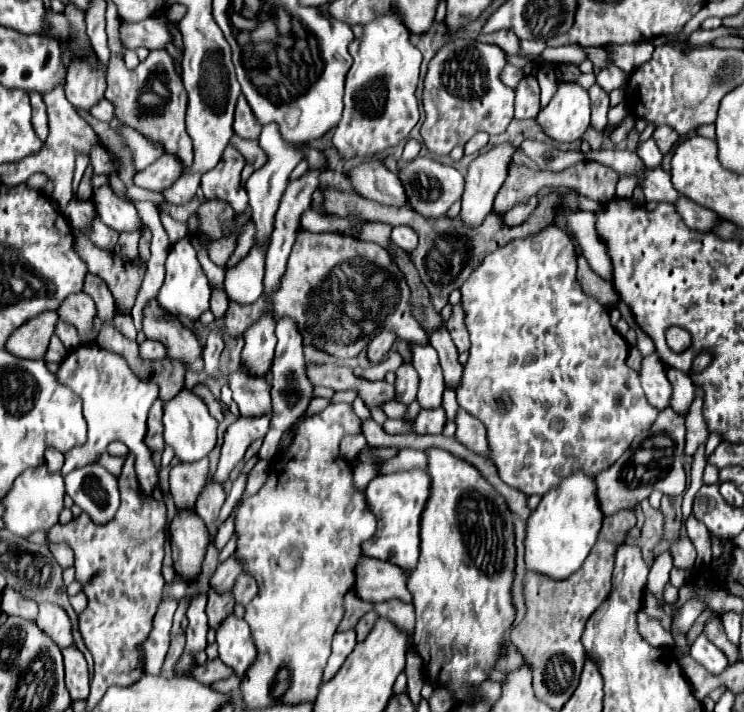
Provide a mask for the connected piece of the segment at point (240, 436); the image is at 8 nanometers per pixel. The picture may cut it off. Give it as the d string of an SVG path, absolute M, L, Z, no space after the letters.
M265 413L261 417L239 417L235 423L231 423L225 431L225 441L221 447L221 459L215 473L215 481L223 483L229 473L235 469L235 465L243 459L247 447L255 439L263 439L269 431L271 413Z

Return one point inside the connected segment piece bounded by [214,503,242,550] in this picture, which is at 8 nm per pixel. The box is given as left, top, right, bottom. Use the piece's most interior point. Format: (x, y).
(226, 529)

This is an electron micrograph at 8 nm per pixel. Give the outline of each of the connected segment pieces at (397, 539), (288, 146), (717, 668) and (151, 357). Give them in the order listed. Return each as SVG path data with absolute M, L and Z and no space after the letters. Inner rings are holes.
M411 469L377 475L365 489L365 495L369 509L377 515L377 533L363 543L363 555L395 561L397 567L413 571L419 559L421 511L425 509L425 499L429 499L429 473L423 469Z
M265 125L263 131L261 131L261 137L259 137L259 145L261 149L267 153L267 165L261 167L259 171L255 171L247 183L245 183L245 191L247 191L247 197L249 197L249 207L251 207L251 221L255 223L255 245L261 245L265 247L269 243L269 237L271 237L271 231L273 231L273 217L277 213L277 207L279 207L279 201L281 201L281 195L289 183L289 175L293 171L293 167L303 159L303 153L297 149L297 145L293 143L287 143L281 135L279 135L279 129L277 125Z
M695 639L691 645L691 657L713 675L719 675L727 667L723 651L719 651L709 639Z
M145 339L141 345L139 345L139 357L141 359L147 359L147 361L155 361L155 359L163 359L165 357L165 347L157 341L149 341Z

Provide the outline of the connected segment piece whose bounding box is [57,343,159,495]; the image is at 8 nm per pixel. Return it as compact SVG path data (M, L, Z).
M95 343L81 345L69 353L69 357L61 363L57 371L57 379L67 385L73 393L77 393L83 401L83 415L89 427L89 439L83 447L75 447L65 455L65 465L61 475L77 467L85 467L93 463L97 455L101 455L109 443L123 441L135 456L135 472L141 493L151 495L159 483L157 467L151 459L151 451L145 447L145 431L147 431L147 413L153 401L159 397L159 387L153 381L139 379L125 359L115 353L107 353L99 349Z

